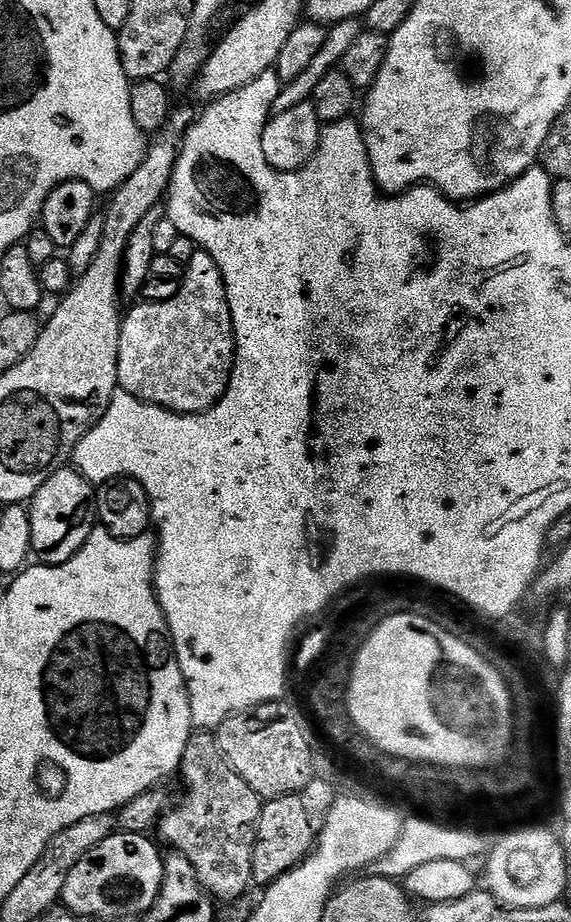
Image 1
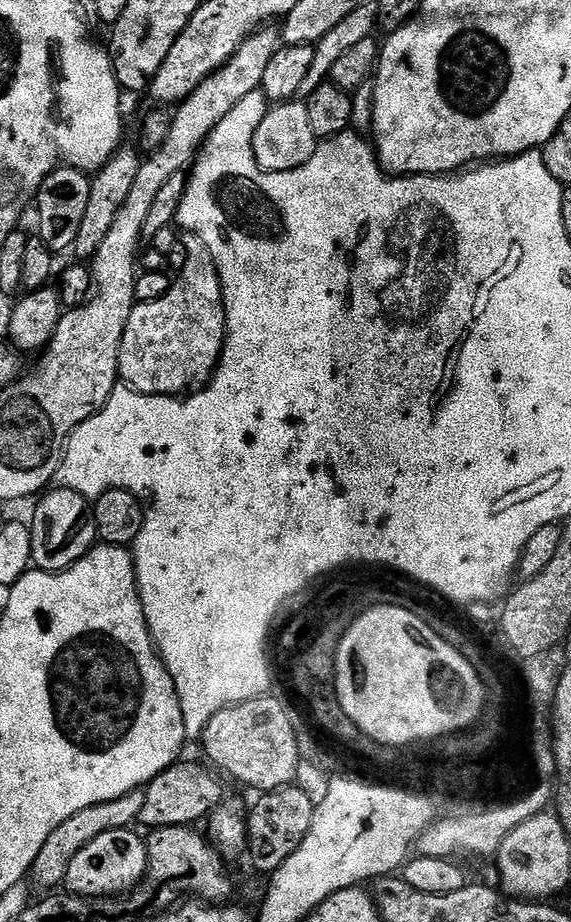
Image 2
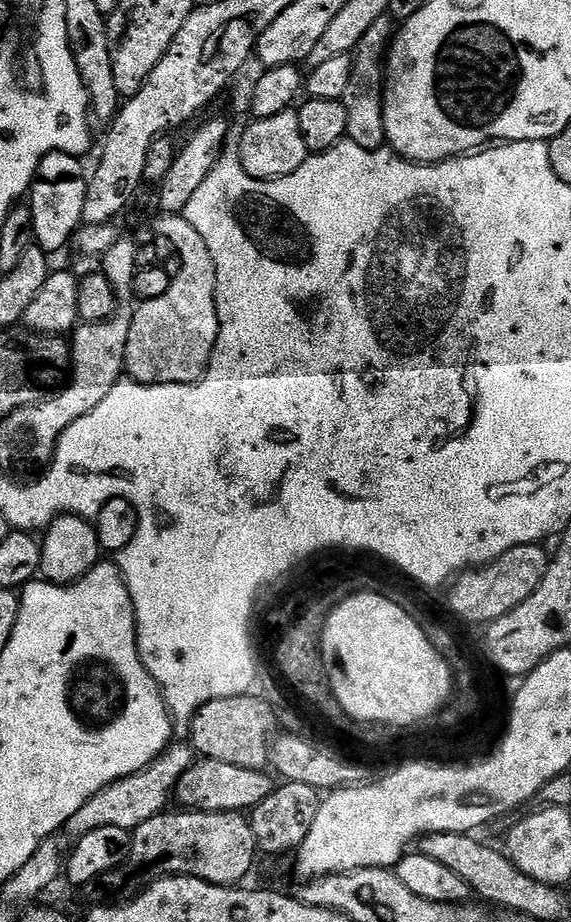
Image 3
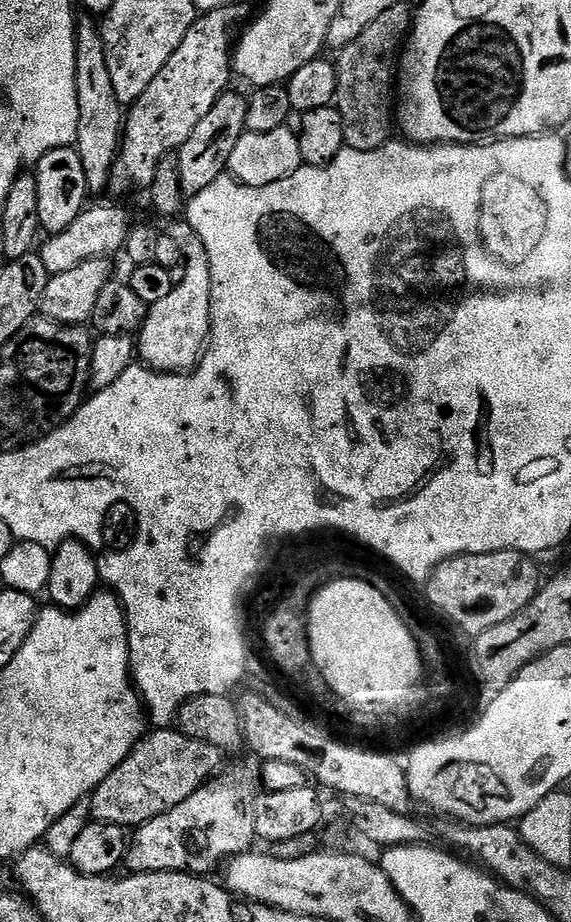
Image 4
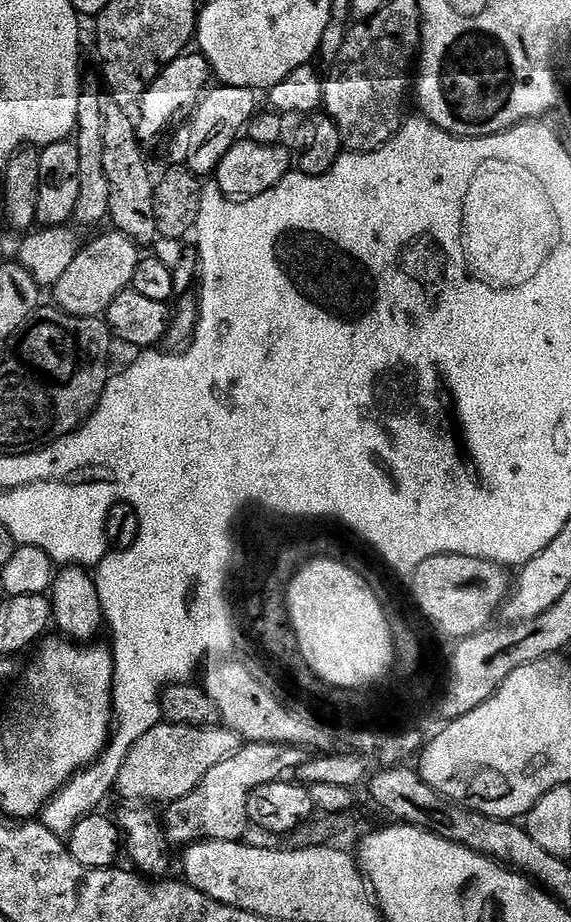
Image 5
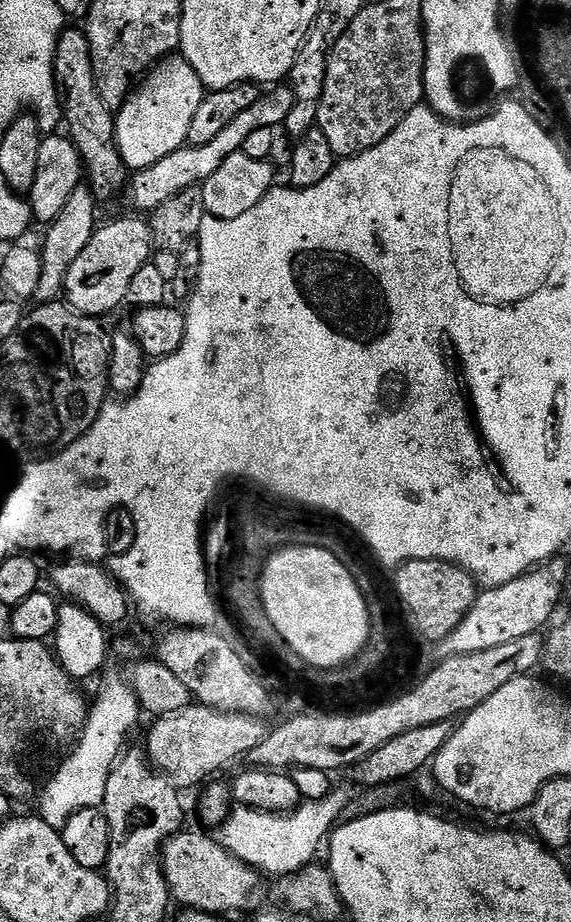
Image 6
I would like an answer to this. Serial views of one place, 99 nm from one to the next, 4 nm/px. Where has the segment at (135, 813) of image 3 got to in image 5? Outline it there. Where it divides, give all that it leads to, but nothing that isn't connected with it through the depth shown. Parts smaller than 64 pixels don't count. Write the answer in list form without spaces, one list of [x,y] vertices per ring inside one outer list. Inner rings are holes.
[[[162,722],[150,734],[142,734],[130,754],[126,754],[116,788],[128,802],[167,806],[178,798],[186,798],[218,762],[226,762],[230,754],[237,752],[241,743],[240,736],[225,726],[191,728]]]

